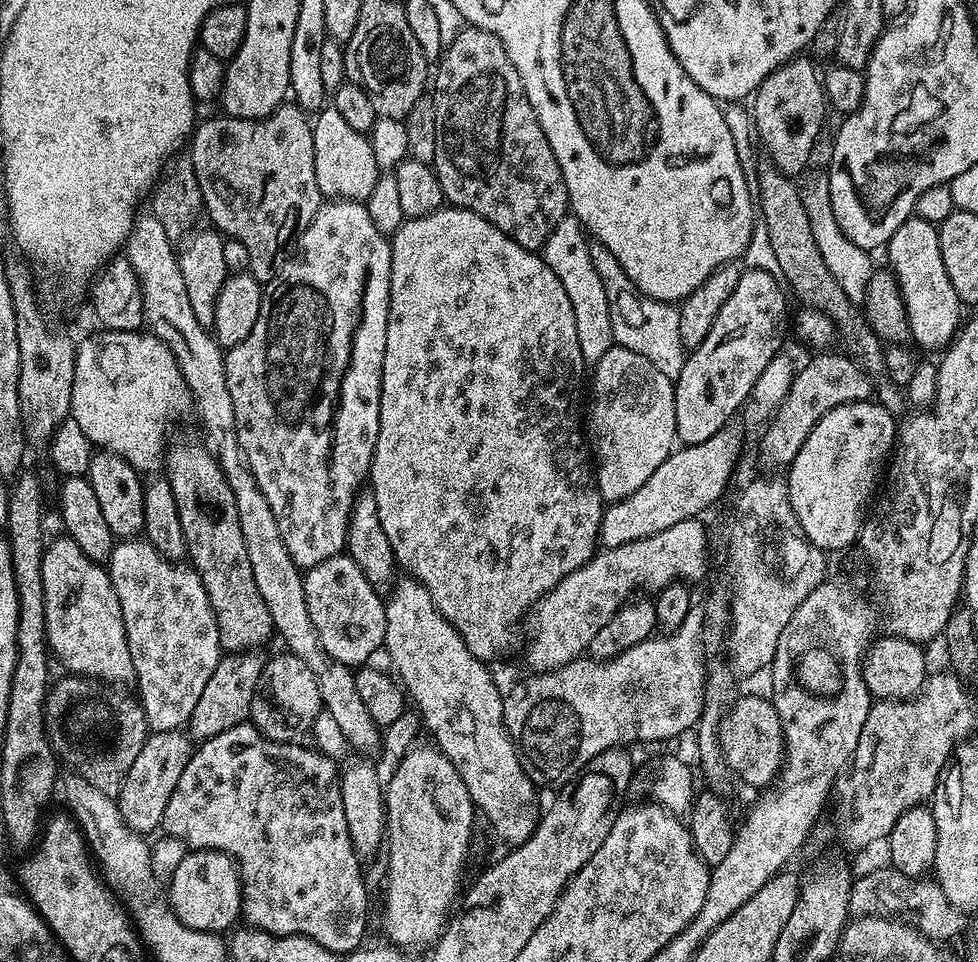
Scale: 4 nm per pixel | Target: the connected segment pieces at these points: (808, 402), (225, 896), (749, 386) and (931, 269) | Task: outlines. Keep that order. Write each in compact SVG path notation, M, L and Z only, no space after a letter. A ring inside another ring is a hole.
M824 350L797 371L788 396L775 416L768 422L764 438L760 442L760 456L772 470L784 470L798 458L802 442L810 438L810 430L830 410L843 404L862 404L874 396L874 380L843 351ZM780 468L780 469L776 469Z
M212 848L189 850L178 870L174 870L172 879L167 881L166 888L167 903L187 928L224 934L233 927L231 924L236 919L241 919L240 869L236 867L235 859L224 852Z
M745 267L738 278L738 286L734 286L734 294L726 298L722 310L718 310L718 318L714 318L714 326L710 326L710 334L702 338L698 347L691 349L684 357L682 370L674 378L676 393L674 394L674 422L676 423L676 439L681 445L698 444L717 434L718 430L730 424L732 415L739 413L748 402L748 396L754 390L754 382L758 382L758 374L770 366L775 356L781 355L784 335L790 332L790 312L786 288L776 279L760 268Z
M909 218L888 239L887 252L888 260L892 263L889 264L890 271L896 275L900 284L912 340L924 348L947 349L962 328L962 305L958 294L954 294L954 286L950 286L946 265L942 263L942 246L938 246L937 225L919 218Z

